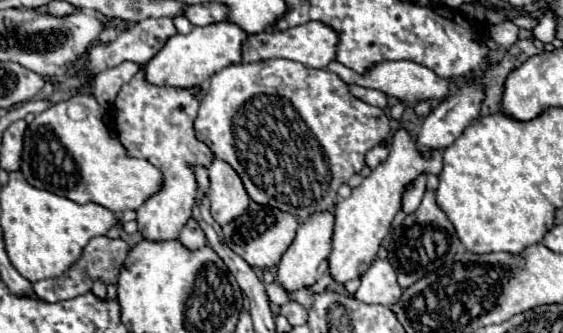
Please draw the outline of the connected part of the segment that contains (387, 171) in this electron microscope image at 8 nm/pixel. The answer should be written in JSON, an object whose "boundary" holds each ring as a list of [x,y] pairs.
{"boundary":[[[399,129],[393,135],[389,157],[379,163],[369,177],[363,179],[359,187],[353,189],[349,199],[341,199],[335,205],[335,235],[333,235],[333,249],[329,255],[329,271],[339,283],[347,283],[363,275],[369,265],[375,261],[381,241],[391,229],[391,221],[401,211],[401,199],[407,189],[419,175],[433,173],[439,175],[443,169],[443,157],[439,151],[431,151],[429,157],[423,157],[417,149],[415,139],[407,129]]]}

